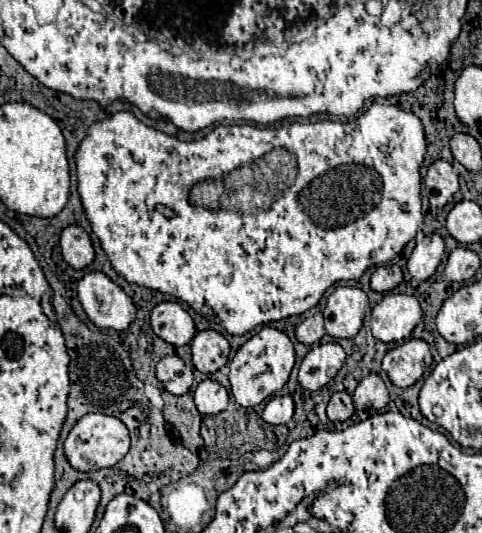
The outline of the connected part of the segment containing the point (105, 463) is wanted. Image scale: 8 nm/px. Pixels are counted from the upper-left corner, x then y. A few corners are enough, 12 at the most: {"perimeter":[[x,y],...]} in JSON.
{"perimeter":[[89,413],[63,447],[73,469],[113,467],[129,431],[117,417]]}

